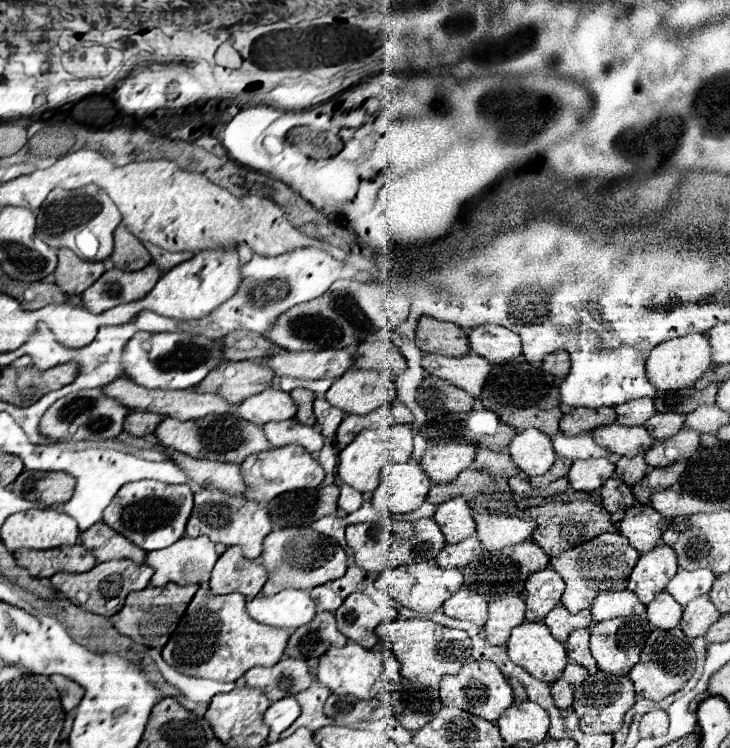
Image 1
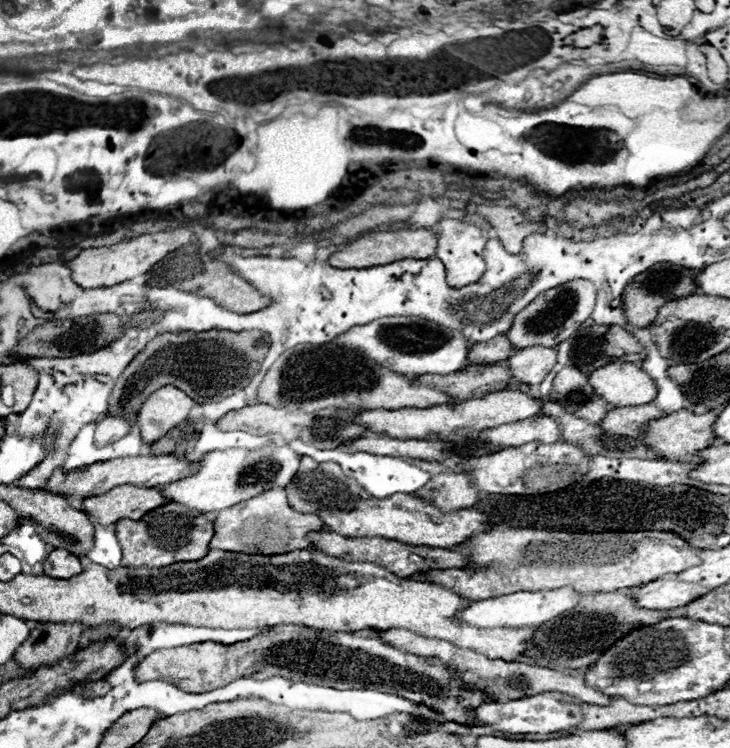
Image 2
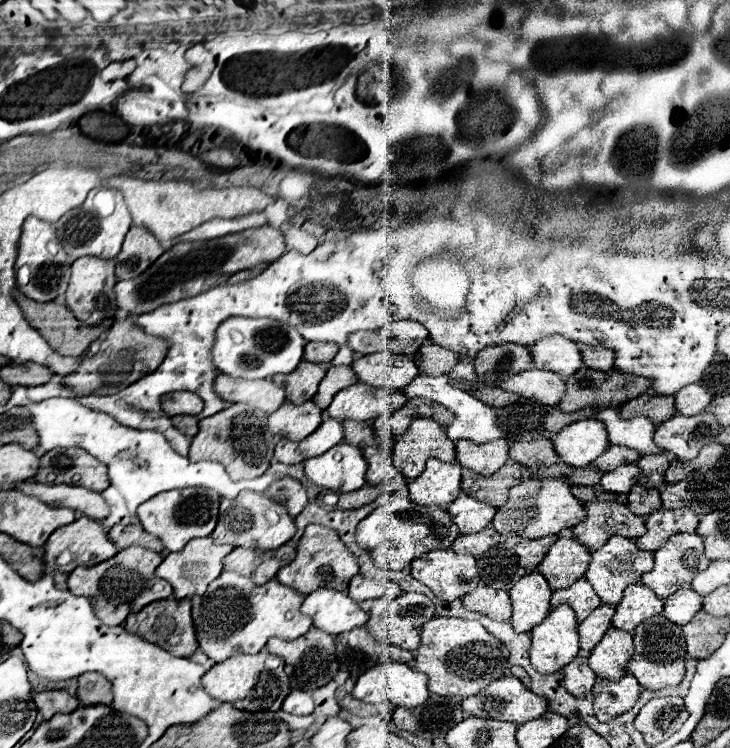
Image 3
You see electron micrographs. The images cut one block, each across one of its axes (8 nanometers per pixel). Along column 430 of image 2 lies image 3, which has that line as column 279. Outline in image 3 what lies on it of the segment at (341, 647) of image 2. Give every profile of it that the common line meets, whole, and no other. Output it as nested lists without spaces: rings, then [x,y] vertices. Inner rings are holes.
[[[266,648],[260,654],[234,654],[228,660],[212,666],[202,678],[202,688],[212,698],[220,702],[230,702],[238,710],[248,712],[276,712],[290,692],[282,660],[268,654]]]

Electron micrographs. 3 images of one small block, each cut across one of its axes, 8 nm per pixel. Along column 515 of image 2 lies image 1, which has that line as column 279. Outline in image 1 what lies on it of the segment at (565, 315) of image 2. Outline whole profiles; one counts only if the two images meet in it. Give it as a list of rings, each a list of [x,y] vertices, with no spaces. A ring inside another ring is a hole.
[[[340,280],[330,286],[320,298],[310,300],[306,304],[294,306],[286,314],[282,314],[276,326],[268,332],[268,338],[286,350],[342,350],[352,344],[360,344],[368,334],[378,330],[392,330],[408,320],[410,314],[410,298],[406,294],[398,294],[386,290],[378,284],[364,284],[356,280]]]

